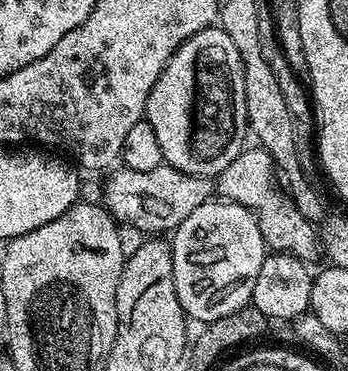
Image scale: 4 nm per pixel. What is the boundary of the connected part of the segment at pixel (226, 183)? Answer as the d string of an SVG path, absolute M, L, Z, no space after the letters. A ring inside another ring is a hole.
M257 144L247 145L236 156L236 160L228 164L228 168L216 175L216 182L219 199L239 202L241 206L252 211L271 251L291 254L303 260L319 257L319 231L315 223L309 222L300 212L300 208L296 208L293 198L280 185L272 156L268 156L264 147Z

